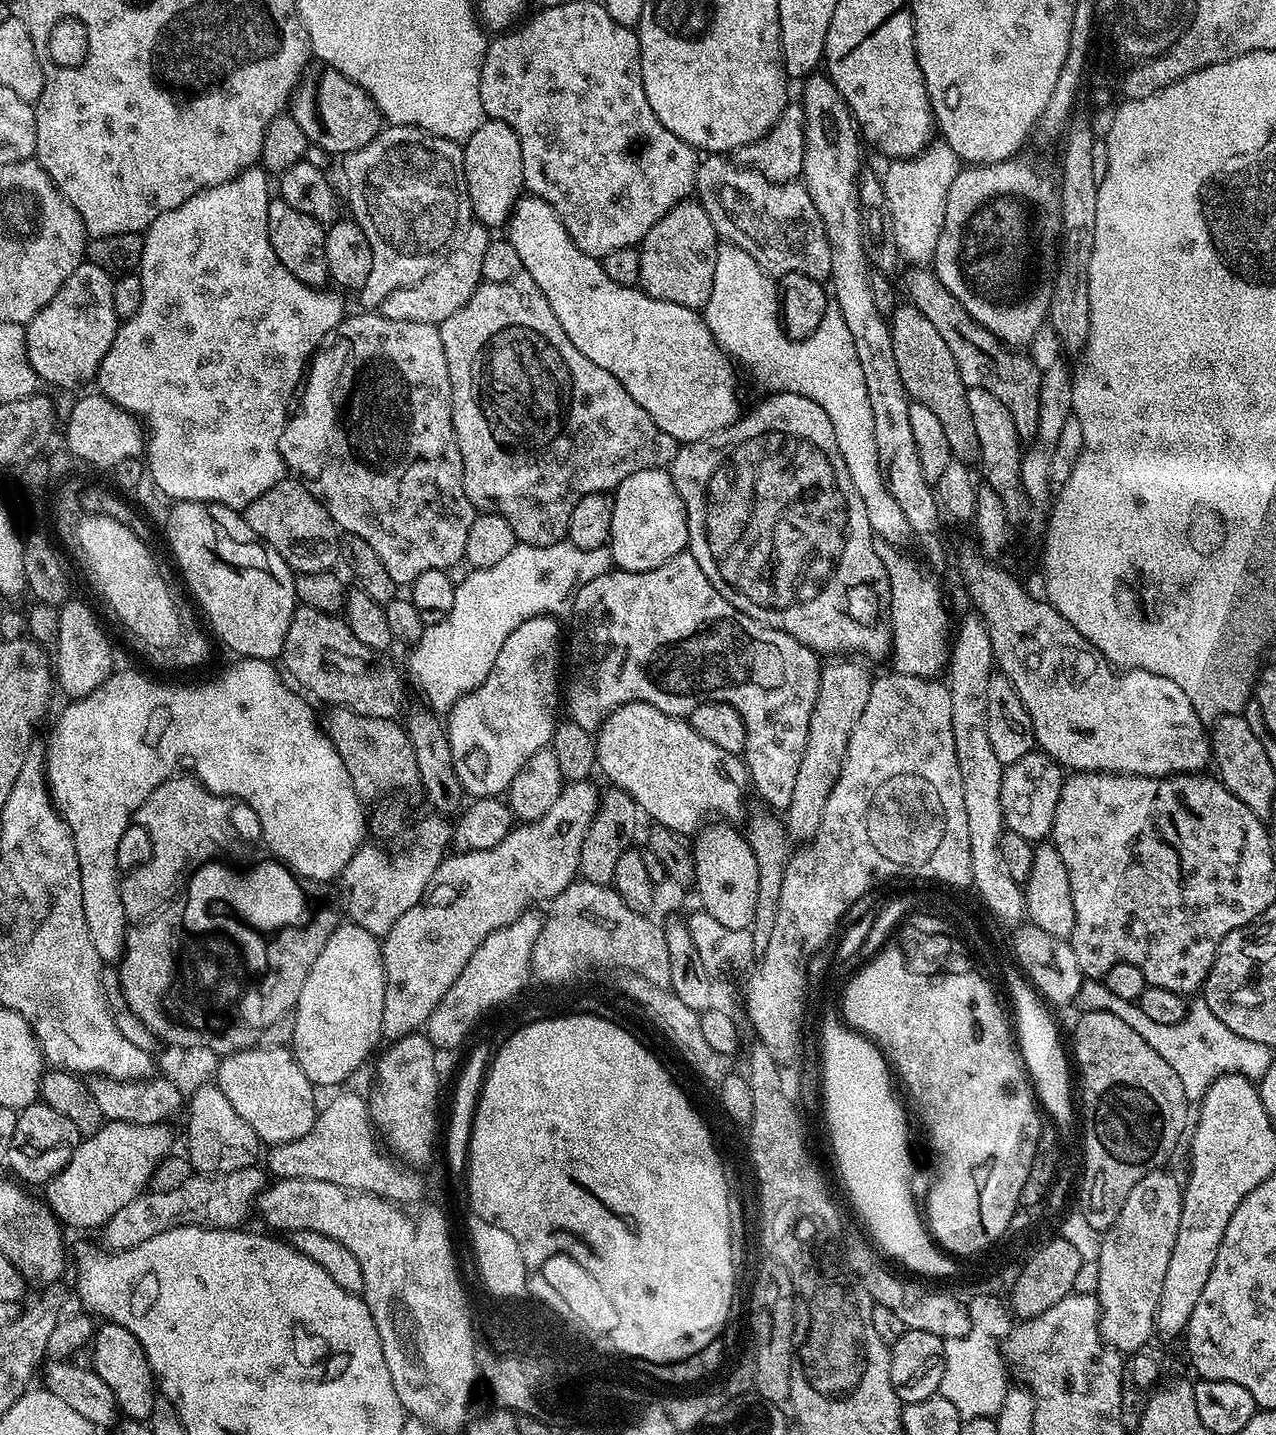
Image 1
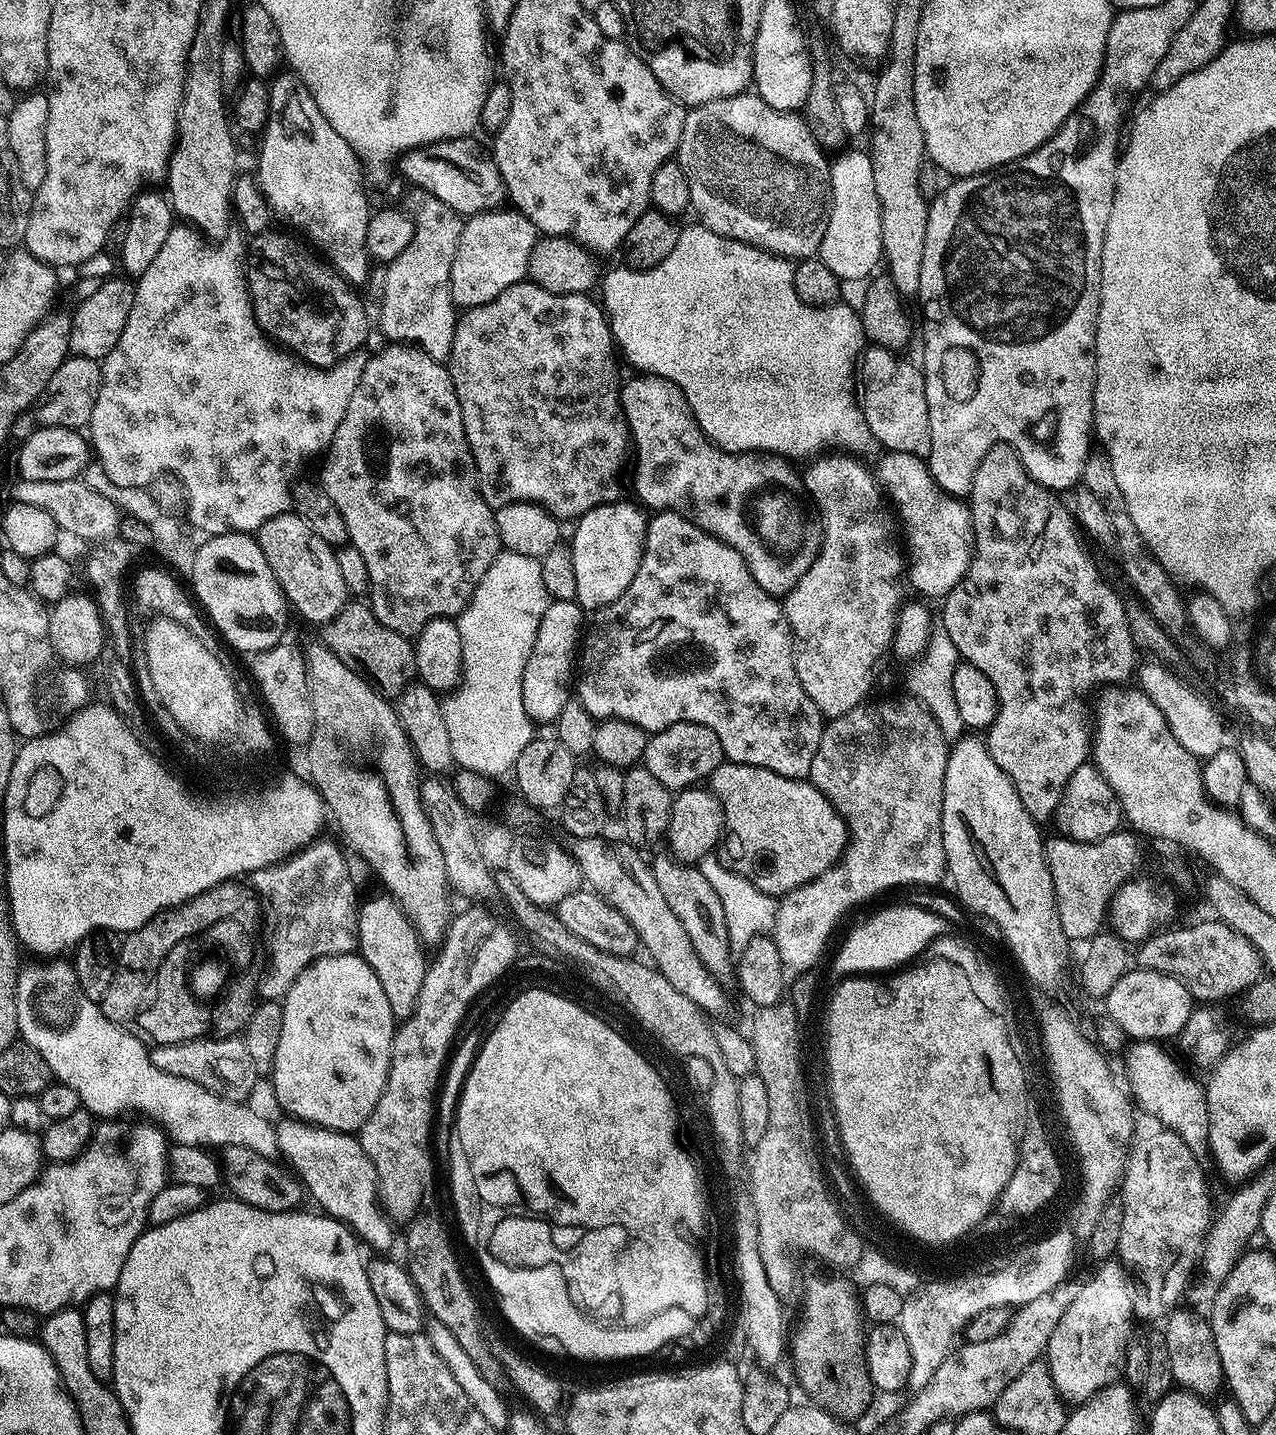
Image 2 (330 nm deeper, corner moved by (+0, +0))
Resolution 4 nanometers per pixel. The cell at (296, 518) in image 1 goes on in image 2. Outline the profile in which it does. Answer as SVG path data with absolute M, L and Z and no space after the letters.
M291 510L278 514L263 524L254 535L295 615L297 612L310 623L323 626L349 603L346 582L342 582L342 573L338 571L338 558L333 545L322 542L322 538L318 538L318 534L306 526L301 516Z

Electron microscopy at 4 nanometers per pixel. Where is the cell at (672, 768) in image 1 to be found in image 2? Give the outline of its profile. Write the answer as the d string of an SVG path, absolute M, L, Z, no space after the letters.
M725 762L719 764L718 767L712 771L710 777L710 791L712 795L715 796L716 801L724 807L724 827L730 833L730 836L732 832L732 849L729 850L728 857L726 857L728 867L731 868L733 872L737 872L740 876L751 880L752 885L754 885L759 892L765 892L768 896L775 896L777 898L785 896L790 890L794 890L814 878L818 878L823 872L834 867L840 855L843 854L844 847L848 845L848 827L844 823L844 820L836 813L835 806L807 779L791 780L782 774L774 774L774 770L766 770L765 768L750 766L749 764Z

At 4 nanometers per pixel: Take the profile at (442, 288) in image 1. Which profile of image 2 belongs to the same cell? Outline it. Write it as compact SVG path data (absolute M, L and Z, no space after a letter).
M515 210L479 212L464 220L464 229L450 266L452 303L457 309L467 310L488 304L502 290L521 283L527 277L530 250L538 239L536 228L521 212Z

